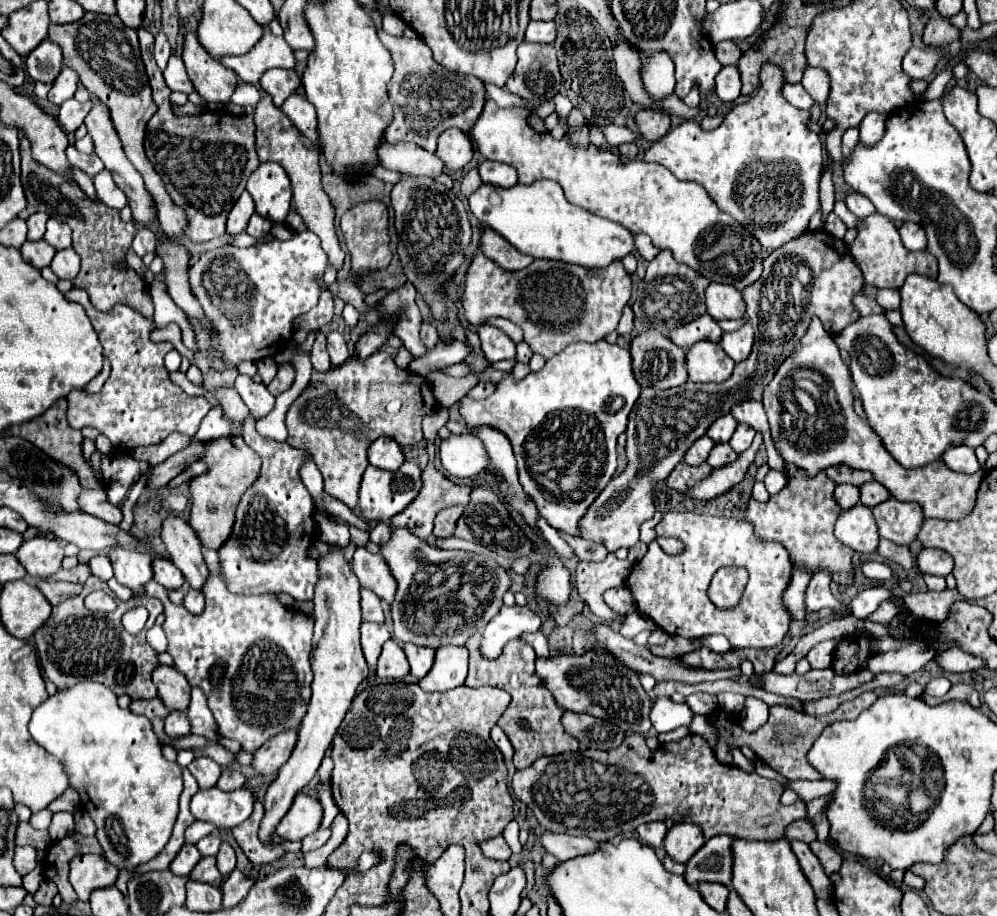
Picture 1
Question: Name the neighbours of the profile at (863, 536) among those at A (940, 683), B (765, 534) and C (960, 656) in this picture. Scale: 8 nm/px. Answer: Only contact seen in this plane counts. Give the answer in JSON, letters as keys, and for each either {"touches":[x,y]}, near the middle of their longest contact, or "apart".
{"A":"apart","B":{"touches":[839,539]},"C":"apart"}

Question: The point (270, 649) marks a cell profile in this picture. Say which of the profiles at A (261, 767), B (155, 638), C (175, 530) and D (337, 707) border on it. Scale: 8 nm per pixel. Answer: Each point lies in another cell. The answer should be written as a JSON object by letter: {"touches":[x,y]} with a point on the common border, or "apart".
{"A":{"touches":[272,737]},"B":{"touches":[165,637]},"C":{"touches":[206,579]},"D":{"touches":[311,670]}}

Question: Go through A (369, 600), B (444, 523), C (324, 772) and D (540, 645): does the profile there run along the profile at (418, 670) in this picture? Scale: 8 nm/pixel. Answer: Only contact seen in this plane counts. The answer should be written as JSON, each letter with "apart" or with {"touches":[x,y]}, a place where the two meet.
{"A":"apart","B":"apart","C":"apart","D":"apart"}

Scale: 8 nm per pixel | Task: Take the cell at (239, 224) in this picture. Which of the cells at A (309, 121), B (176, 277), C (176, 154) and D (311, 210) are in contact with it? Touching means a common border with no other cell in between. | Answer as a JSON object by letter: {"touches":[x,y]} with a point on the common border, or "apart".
{"A":"apart","B":"apart","C":{"touches":[231,210]},"D":"apart"}

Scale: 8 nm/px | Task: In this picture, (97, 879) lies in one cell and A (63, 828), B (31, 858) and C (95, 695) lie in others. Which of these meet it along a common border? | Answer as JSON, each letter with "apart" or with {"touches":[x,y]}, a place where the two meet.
{"A":"apart","B":"apart","C":{"touches":[111,862]}}

